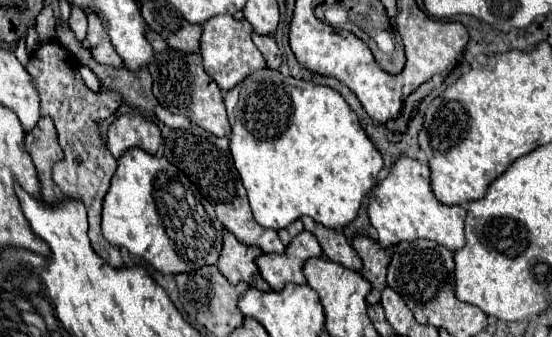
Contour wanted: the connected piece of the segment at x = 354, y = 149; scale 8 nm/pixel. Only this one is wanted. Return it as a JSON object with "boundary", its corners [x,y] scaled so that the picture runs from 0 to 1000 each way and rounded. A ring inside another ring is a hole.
{"boundary":[[[471,202],[413,267],[406,279],[406,309],[420,380],[417,457],[449,570],[449,599],[467,665],[507,682],[543,641],[562,641],[591,677],[616,677],[649,641],[656,588],[674,564],[696,487],[688,451],[656,386],[649,344],[609,267],[562,237],[533,243],[504,208]]]}

